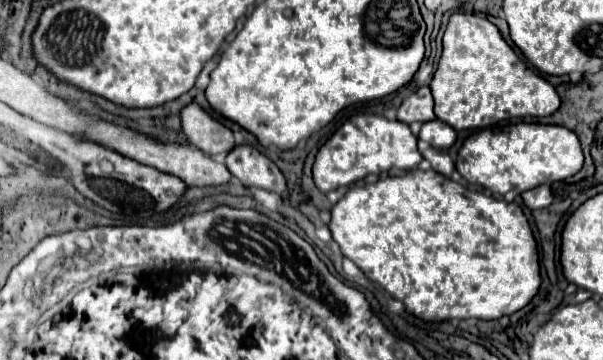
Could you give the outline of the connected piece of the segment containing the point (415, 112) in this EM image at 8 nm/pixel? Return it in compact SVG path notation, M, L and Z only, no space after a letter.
M424 86L408 96L398 108L398 120L412 124L412 122L430 122L434 120L434 100L430 88Z

